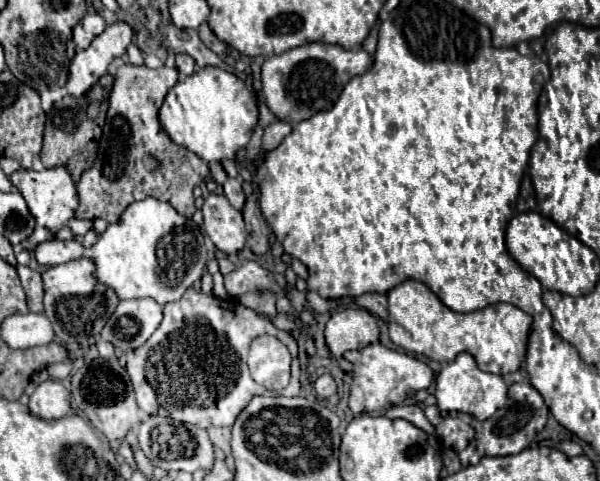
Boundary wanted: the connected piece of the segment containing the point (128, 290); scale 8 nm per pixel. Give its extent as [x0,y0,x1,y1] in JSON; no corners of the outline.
[33,197,207,305]

